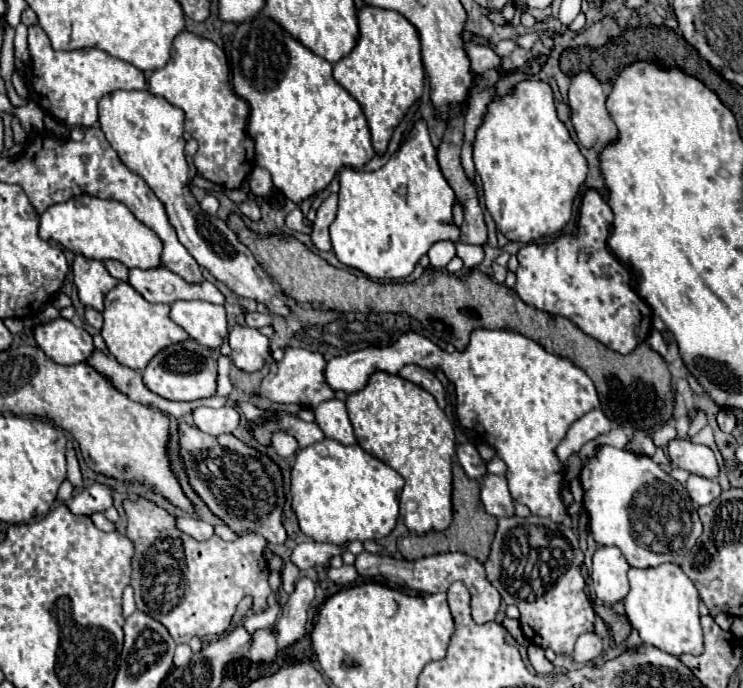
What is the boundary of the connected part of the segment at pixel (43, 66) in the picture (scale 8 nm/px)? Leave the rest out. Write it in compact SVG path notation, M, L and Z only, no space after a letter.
M39 26L29 28L29 54L31 54L31 68L27 72L27 80L31 84L37 104L69 126L89 128L97 124L97 102L113 90L147 88L145 74L133 64L117 60L99 48L57 52L51 48L47 34Z

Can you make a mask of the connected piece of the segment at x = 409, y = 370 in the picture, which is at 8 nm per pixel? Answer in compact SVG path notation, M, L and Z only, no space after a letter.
M409 364L409 366L401 368L399 376L409 380L409 382L413 382L413 384L417 384L417 386L421 386L421 388L425 388L429 394L433 394L437 398L439 406L445 406L443 386L441 386L441 382L435 378L435 374L431 370L425 370L425 368L419 368L415 364Z

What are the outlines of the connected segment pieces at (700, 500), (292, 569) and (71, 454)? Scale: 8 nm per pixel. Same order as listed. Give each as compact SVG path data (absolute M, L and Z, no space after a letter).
M691 474L689 480L687 480L687 492L691 496L691 500L697 504L697 506L707 506L711 504L717 496L719 496L719 484L717 480L707 480L703 476L695 476Z
M287 562L287 564L283 566L283 570L281 570L281 578L283 578L283 590L285 590L287 594L293 592L295 582L297 582L299 576L301 576L301 574L299 574L299 568L297 568L295 564Z
M75 450L67 452L67 480L75 488L83 488L83 478L81 478L81 470L79 470L79 462L77 462L77 456L75 456Z

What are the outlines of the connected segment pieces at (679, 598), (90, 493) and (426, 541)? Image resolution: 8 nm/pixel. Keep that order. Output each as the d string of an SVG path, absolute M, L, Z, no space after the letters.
M661 564L659 568L631 568L631 590L625 598L625 614L631 626L639 632L645 644L651 644L667 654L681 656L703 652L703 634L699 624L699 592L677 564Z
M93 484L89 488L83 488L73 500L67 504L71 512L75 514L93 514L93 512L105 512L107 508L113 506L113 496L111 490L103 484Z
M453 464L453 524L443 532L429 532L425 536L409 534L397 542L399 552L405 560L421 560L425 556L443 552L463 552L479 562L485 562L491 552L491 540L497 530L497 518L489 516L479 498L479 482L475 482L475 510L473 510L473 480L463 472L461 464Z

